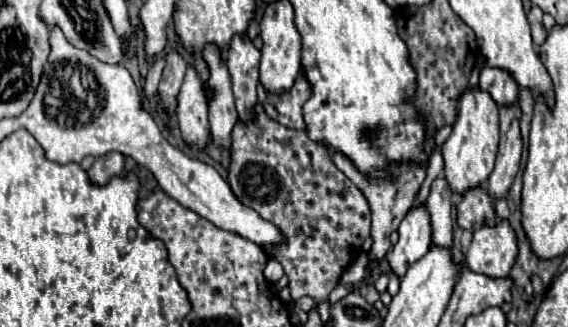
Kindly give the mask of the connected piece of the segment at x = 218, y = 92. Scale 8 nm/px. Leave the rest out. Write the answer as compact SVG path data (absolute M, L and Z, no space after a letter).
M205 44L201 50L201 58L209 68L209 78L205 82L205 90L209 90L211 94L207 96L207 104L209 104L209 126L211 126L211 134L215 138L217 144L221 144L223 148L227 148L227 140L231 140L231 128L235 126L237 110L235 110L235 102L233 102L233 92L231 92L231 78L229 78L229 70L227 64L221 56L221 50L215 44Z

